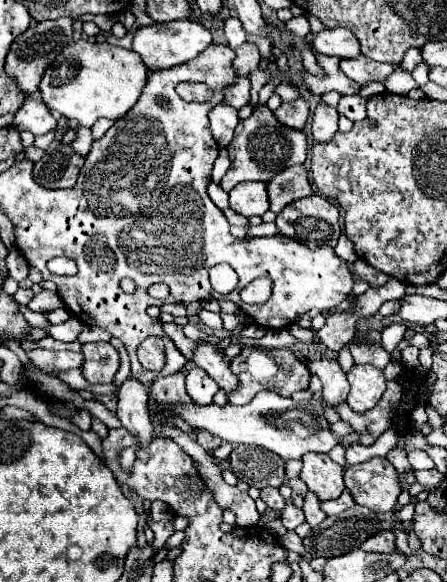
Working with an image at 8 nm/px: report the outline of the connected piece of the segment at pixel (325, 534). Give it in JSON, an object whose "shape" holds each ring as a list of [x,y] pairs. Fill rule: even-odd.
{"shape":[[[353,505],[351,509],[347,509],[345,513],[341,515],[331,515],[327,517],[321,525],[313,527],[309,531],[309,535],[303,539],[303,547],[305,551],[311,555],[311,557],[323,557],[323,559],[331,559],[331,557],[337,557],[341,553],[349,553],[353,549],[359,549],[361,541],[381,533],[381,531],[391,531],[393,527],[401,525],[401,531],[403,533],[413,533],[413,519],[411,521],[401,521],[397,517],[397,511],[389,511],[389,513],[375,513],[373,509],[369,507],[363,507],[363,505]]]}

